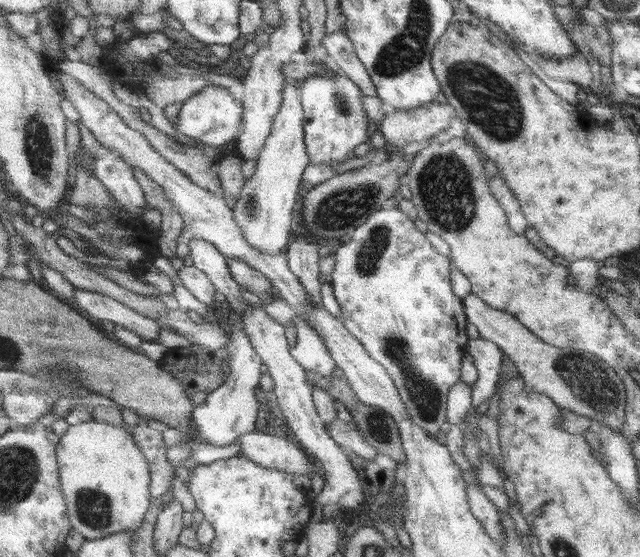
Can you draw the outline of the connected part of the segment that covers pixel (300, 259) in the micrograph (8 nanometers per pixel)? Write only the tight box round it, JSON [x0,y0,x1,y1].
[284,235,322,305]

